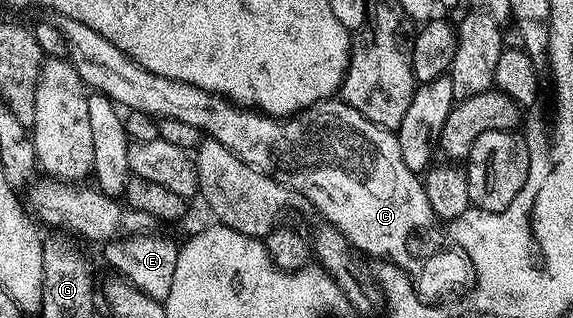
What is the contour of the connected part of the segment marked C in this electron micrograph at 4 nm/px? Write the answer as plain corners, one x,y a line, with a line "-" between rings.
64,16
57,21
57,26
68,42
68,59
86,83
87,89
107,96
115,105
131,112
143,112
155,118
176,118
176,122
185,122
203,137
220,142
220,146
232,150
236,158
240,158
257,172
268,174
291,193
299,192
326,219
323,221
327,225
337,228
351,248
359,253
367,252
370,256
380,256
402,268
423,301
441,301
444,298
442,296
456,289
458,284
468,286
473,283
474,268
468,254
464,254
453,242
424,245
422,264
414,264
414,228
434,228
440,224
428,202
426,185
420,179
419,173
408,170
400,154
397,135
389,128
376,126
376,122
368,122
364,114
348,106
345,100
321,100
320,103
313,104
312,107
289,118
275,118
239,106
200,86
192,86
188,82
164,78
160,74
144,70
144,66
140,66
132,57
124,55
116,46
112,46
108,38
96,34
92,26
84,26
84,22
76,22

